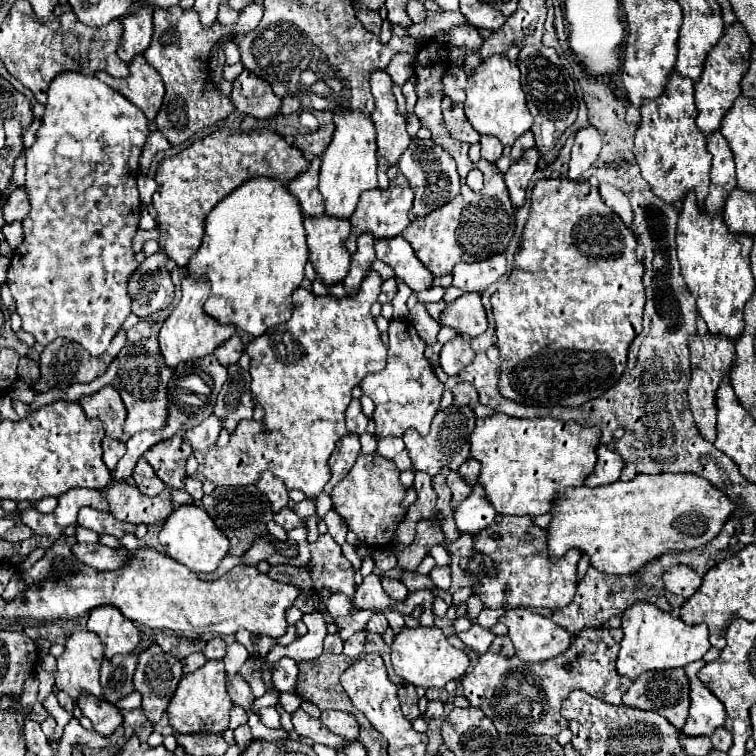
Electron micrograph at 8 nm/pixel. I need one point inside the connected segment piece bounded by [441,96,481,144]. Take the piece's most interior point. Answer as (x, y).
(455, 120)

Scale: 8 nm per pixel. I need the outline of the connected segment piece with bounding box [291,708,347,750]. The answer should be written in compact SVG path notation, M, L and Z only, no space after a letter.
M301 708L291 714L291 720L293 720L293 728L295 728L295 732L299 736L307 736L313 742L319 742L319 744L325 744L325 746L337 748L337 750L343 748L343 746L347 746L347 740L345 738L339 738L339 736L331 734L327 730L327 726L321 724L321 720L309 718Z

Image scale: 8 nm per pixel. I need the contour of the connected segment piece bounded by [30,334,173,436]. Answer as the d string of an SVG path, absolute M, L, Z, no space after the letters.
M153 334L149 338L135 342L135 344L123 346L123 350L111 362L107 372L103 376L95 378L93 382L89 382L89 384L75 383L64 390L51 389L46 393L36 394L35 399L30 404L31 412L35 412L41 406L51 404L59 399L78 401L82 395L89 395L95 390L105 388L105 386L113 386L121 394L121 398L127 406L127 420L125 420L125 426L123 426L125 434L133 436L139 430L159 430L159 428L163 428L163 422L167 418L167 384L169 384L171 376L173 376L173 370L163 362L157 336Z

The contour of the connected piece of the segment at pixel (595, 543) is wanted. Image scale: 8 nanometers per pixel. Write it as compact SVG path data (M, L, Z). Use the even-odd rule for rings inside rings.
M637 474L635 480L629 482L613 482L599 488L575 488L567 490L567 494L559 496L551 514L553 520L547 528L547 544L549 554L553 558L561 558L569 548L579 548L589 556L591 566L605 574L635 574L649 560L673 552L673 550L693 550L709 544L725 526L727 518L737 510L737 502L715 488L709 480L699 474Z

